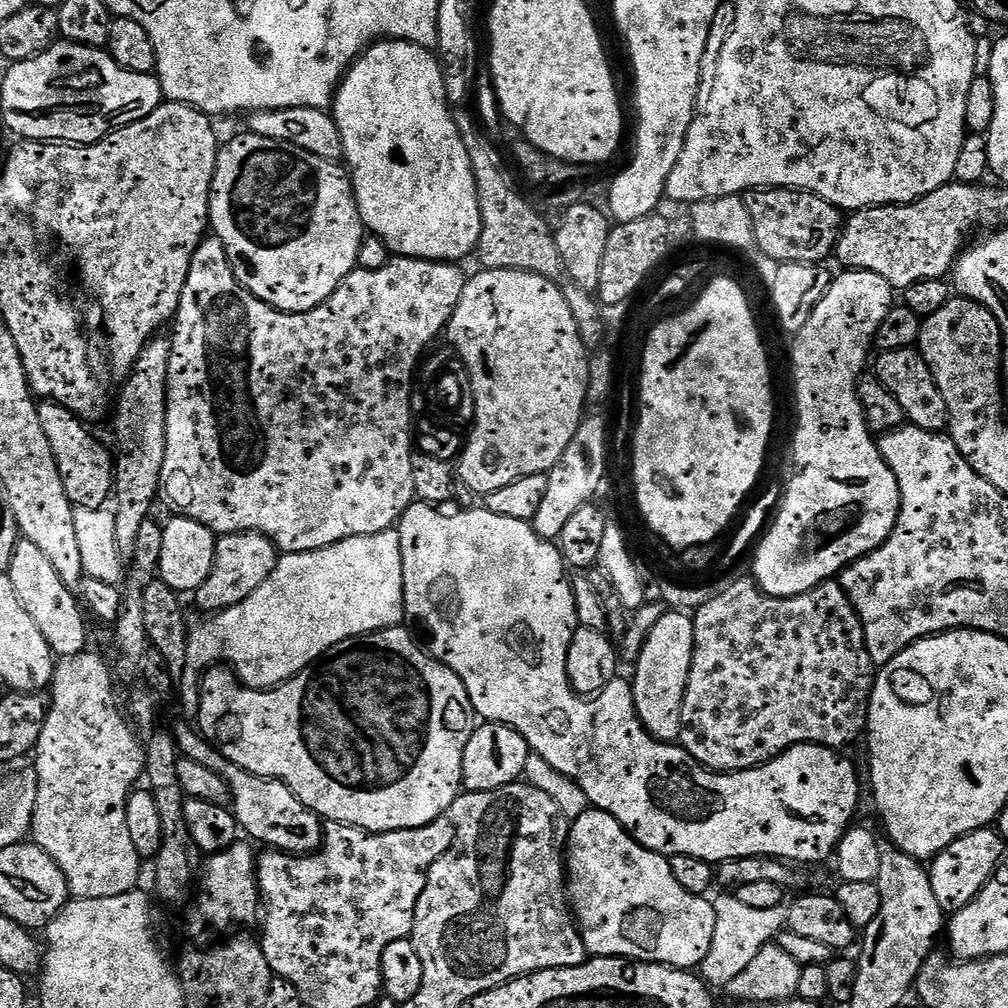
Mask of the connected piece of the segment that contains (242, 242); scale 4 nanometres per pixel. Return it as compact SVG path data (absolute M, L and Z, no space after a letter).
M251 134L243 135L234 137L229 144L220 149L220 157L216 163L216 177L212 183L211 231L214 233L215 239L222 242L228 260L232 263L234 274L243 288L253 292L258 299L269 304L271 308L278 309L279 312L309 312L319 304L327 302L330 294L334 294L334 290L338 290L338 286L343 280L350 273L355 272L358 267L358 250L364 241L366 229L364 221L360 219L360 211L356 205L356 194L352 190L352 181L349 173L339 163L323 160L314 154L306 154L306 150L298 150L298 146L293 144Z

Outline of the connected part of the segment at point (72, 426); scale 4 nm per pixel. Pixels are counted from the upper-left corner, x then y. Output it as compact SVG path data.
M41 403L38 407L38 418L42 422L42 430L46 433L46 442L50 442L50 450L54 454L54 462L58 466L58 474L62 478L62 486L66 490L66 498L77 508L102 508L114 496L114 456L92 437L87 423L66 410L60 404Z

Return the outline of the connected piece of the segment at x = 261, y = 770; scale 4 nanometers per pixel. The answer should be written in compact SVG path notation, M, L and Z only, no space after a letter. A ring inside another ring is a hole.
M404 626L383 628L381 632L371 632L369 636L357 636L355 640L342 642L321 656L315 666L299 672L293 680L287 680L275 690L244 687L231 667L210 668L200 681L199 716L199 731L211 742L212 747L218 749L230 762L234 762L234 766L242 766L242 770L255 776L264 776L267 780L281 780L317 816L333 824L349 824L361 828L363 832L421 828L445 815L462 791L462 758L466 754L466 742L470 742L472 733L478 727L468 691L466 686L462 686L462 678L458 678L458 674L454 674L454 670L447 668L442 661L435 660L425 649L423 652Z

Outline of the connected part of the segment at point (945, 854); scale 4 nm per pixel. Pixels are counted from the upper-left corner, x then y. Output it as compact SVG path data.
M989 826L968 832L962 838L950 842L946 850L932 857L928 868L930 887L934 889L934 898L938 898L938 906L942 906L944 913L962 910L962 906L966 906L992 881L992 875L1006 856L1004 844L1005 837L995 827Z

